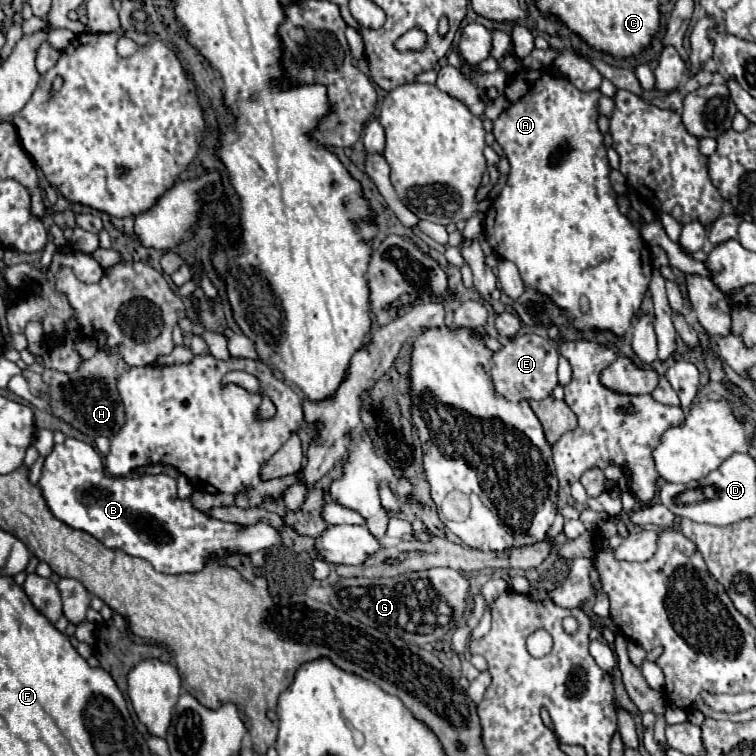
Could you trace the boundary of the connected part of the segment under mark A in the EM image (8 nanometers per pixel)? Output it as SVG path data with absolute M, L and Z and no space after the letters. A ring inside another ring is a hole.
M519 70L513 76L509 76L507 86L505 86L507 108L495 120L493 134L495 134L497 144L503 148L503 152L505 152L509 164L511 164L511 172L509 172L507 184L503 186L501 194L495 198L495 202L489 208L489 216L485 218L485 238L491 244L491 248L497 252L499 258L509 260L509 262L513 262L519 268L521 278L523 278L523 282L527 286L537 288L539 292L545 292L547 296L553 296L553 302L559 308L565 308L565 314L573 314L575 316L573 318L573 326L577 330L603 328L603 330L611 330L611 332L623 336L629 330L631 320L637 314L637 310L641 306L641 300L643 300L643 296L645 296L645 292L649 288L651 270L653 268L651 268L651 250L649 250L647 242L641 238L641 234L631 224L631 220L625 214L621 214L619 208L617 208L617 194L615 194L615 190L611 188L611 182L609 182L611 166L609 166L609 160L607 160L605 144L603 144L603 134L599 132L599 126L597 126L597 118L599 118L599 106L597 104L599 104L599 98L601 98L599 90L581 92L567 78L555 76L549 70ZM581 298L585 298L589 302L587 316L583 316Z

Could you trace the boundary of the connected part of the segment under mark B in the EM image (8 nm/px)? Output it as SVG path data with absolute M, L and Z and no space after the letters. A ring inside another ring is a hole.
M75 438L55 444L53 452L45 458L41 490L55 518L71 528L89 532L107 548L119 548L149 560L163 574L199 572L213 554L251 554L283 540L283 532L271 524L241 526L207 516L189 498L177 496L177 480L167 474L145 474L139 478L105 476L101 454L91 444Z

